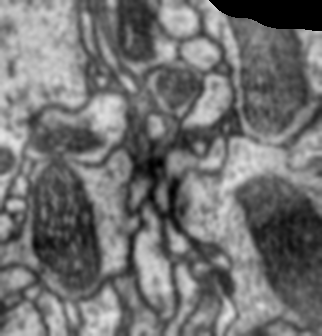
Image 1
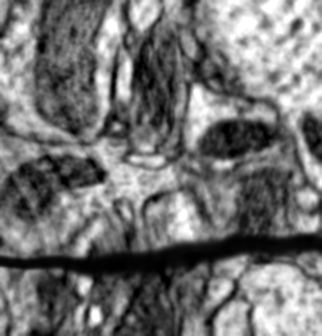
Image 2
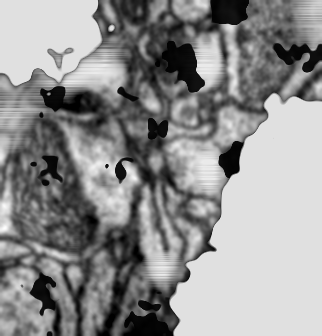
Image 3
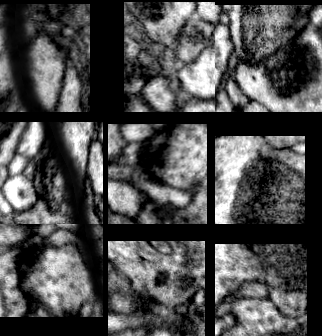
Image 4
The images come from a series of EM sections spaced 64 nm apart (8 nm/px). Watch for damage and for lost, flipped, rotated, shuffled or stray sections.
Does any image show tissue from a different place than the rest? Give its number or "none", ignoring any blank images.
none

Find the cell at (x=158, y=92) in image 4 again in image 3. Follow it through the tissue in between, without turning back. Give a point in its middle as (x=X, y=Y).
(x=149, y=101)

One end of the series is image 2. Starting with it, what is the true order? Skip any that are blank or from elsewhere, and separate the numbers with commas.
2, 3, 1, 4

